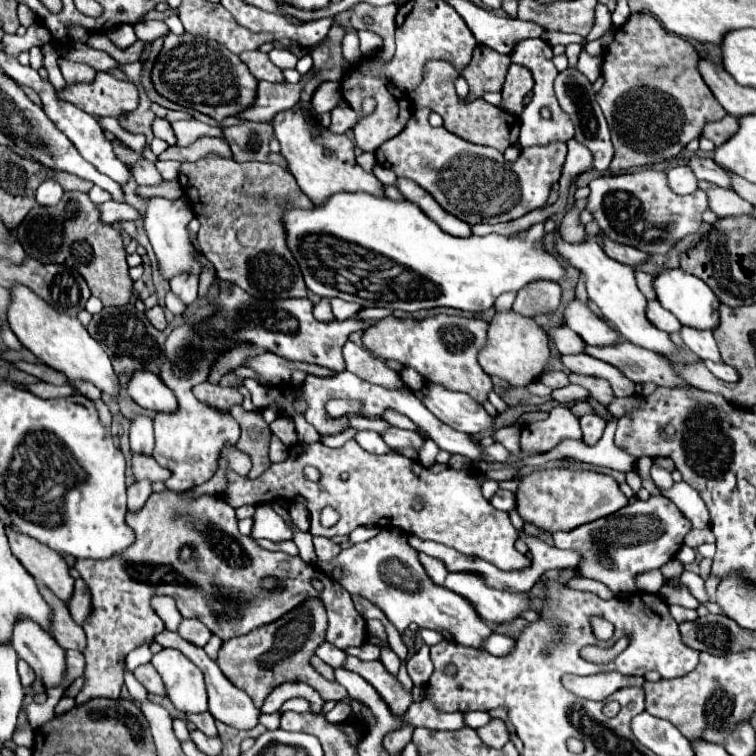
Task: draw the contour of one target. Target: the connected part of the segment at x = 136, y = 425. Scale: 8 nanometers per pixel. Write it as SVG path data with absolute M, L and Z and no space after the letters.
M136 415L130 421L130 447L134 453L152 455L154 433L152 433L152 419L146 415Z

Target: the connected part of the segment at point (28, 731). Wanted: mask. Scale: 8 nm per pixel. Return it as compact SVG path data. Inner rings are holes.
M27 724L17 728L14 732L14 737L12 737L12 743L17 746L25 746L32 749L34 746L34 731L32 727Z

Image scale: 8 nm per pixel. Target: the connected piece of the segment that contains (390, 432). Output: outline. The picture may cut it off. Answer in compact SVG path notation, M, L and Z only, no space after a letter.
M388 427L382 433L382 439L390 447L414 447L416 451L420 451L420 447L424 445L424 439L418 433L404 431L404 429L398 429L398 427Z

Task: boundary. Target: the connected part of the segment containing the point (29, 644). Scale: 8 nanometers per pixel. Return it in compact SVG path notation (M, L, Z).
M28 617L18 619L12 633L12 645L20 659L24 659L36 673L32 691L26 693L24 703L32 701L32 693L44 693L48 687L58 685L64 679L66 657L64 649L54 637Z

